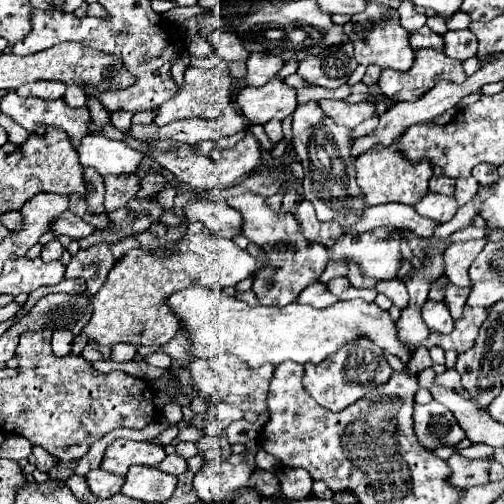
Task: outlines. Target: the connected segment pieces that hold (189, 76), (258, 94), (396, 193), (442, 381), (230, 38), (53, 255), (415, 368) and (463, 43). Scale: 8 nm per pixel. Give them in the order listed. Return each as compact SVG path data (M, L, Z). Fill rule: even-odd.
M221 65L215 69L193 69L193 67L189 67L185 71L183 89L179 89L167 103L163 103L159 107L155 123L167 125L171 121L189 119L189 117L205 117L205 119L219 117L221 111L231 103L231 83L233 83L233 77L231 77L227 65Z
M271 79L267 85L263 87L245 87L239 97L237 97L237 105L243 111L245 119L249 119L251 123L261 123L265 125L271 119L279 119L283 121L285 117L293 115L293 111L297 109L297 91L293 87L289 87L285 81L281 79Z
M393 143L385 151L381 151L381 147L375 147L355 161L357 185L359 185L361 195L367 205L379 205L379 203L415 205L419 199L423 199L427 195L427 183L433 175L431 165L421 161L419 167L413 167L399 151L395 151L395 147L397 147L397 143Z
M447 369L443 375L435 375L435 385L441 385L441 387L449 387L449 389L457 389L461 387L461 377L455 369Z
M217 29L207 37L211 49L215 55L219 55L223 61L237 61L237 63L245 63L249 59L249 51L243 47L241 39L235 33Z
M53 239L51 243L47 243L47 245L43 247L43 251L41 251L41 259L45 259L45 263L49 263L49 261L57 261L57 259L61 257L61 253L63 253L61 243L59 243L57 239Z
M419 347L413 354L411 360L407 364L408 370L419 375L423 370L431 368L433 361L430 357L429 350L425 347Z
M465 29L465 31L447 31L443 35L445 39L445 55L465 61L469 57L477 55L477 37Z

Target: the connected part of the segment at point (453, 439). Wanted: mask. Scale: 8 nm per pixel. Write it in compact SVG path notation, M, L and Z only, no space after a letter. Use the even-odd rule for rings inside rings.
M437 403L417 405L413 413L413 429L417 441L423 449L437 449L437 447L453 447L461 439L465 439L465 431L461 431L457 419L443 419L443 411L437 409ZM431 417L431 419L429 419Z

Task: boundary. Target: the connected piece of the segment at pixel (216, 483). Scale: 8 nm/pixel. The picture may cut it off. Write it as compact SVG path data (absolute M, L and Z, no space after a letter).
M207 461L193 479L193 489L197 493L197 497L205 503L213 503L213 501L223 501L229 493L239 491L239 493L247 493L249 489L245 489L243 485L249 479L251 469L247 465L231 465L229 461Z

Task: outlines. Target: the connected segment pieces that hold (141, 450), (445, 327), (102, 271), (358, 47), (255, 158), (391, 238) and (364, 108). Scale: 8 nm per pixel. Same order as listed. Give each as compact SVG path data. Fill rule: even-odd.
M115 439L105 449L101 469L115 475L125 475L131 465L159 465L163 459L165 459L165 451L161 445Z
M427 299L421 307L421 315L431 331L439 333L451 333L453 331L453 317L449 315L449 309L445 301L431 301Z
M133 237L113 245L99 243L89 249L81 249L71 257L69 265L65 267L65 277L81 277L87 283L89 295L95 295L107 279L107 273L113 269L113 263L117 263L131 249L137 249L137 241Z
M369 3L363 13L355 15L351 23L345 25L345 33L355 47L355 59L359 65L379 65L395 71L409 71L415 61L415 51L409 45L409 31L399 25L399 13L395 9Z
M247 133L233 149L213 149L211 159L221 173L221 187L231 187L237 183L237 179L249 175L249 171L255 171L261 159L259 141L253 137L253 133Z
M379 227L371 233L345 233L333 247L331 261L355 261L373 279L395 279L401 269L401 231Z
M323 99L319 101L319 107L323 109L323 113L327 117L331 117L337 125L343 125L343 127L357 127L361 121L377 115L377 109L373 103L355 103L355 105L349 105L345 101L333 101L333 99Z

